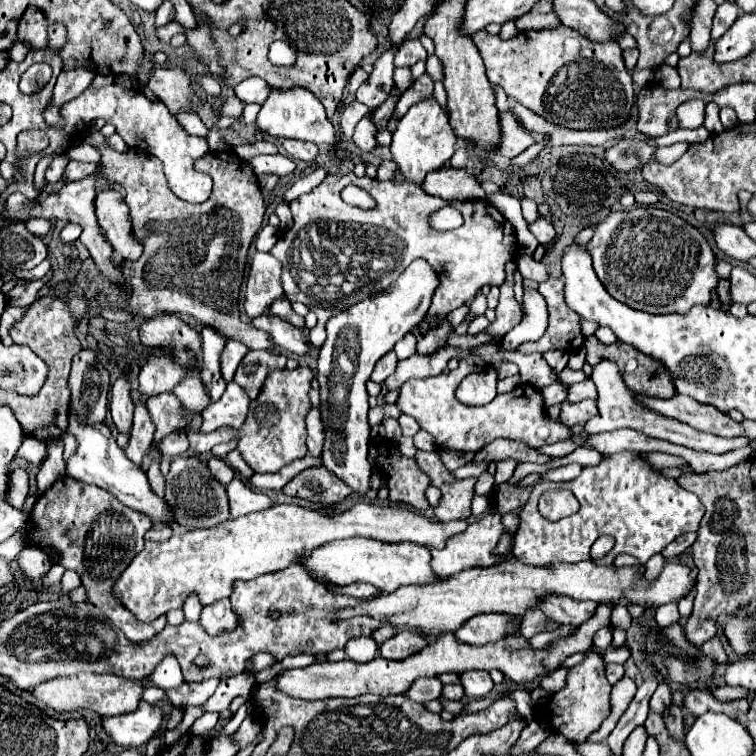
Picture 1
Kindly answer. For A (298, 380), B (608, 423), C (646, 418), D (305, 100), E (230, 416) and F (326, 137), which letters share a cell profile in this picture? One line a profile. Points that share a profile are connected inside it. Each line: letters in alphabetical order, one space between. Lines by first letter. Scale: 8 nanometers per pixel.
A
B C
D F
E

